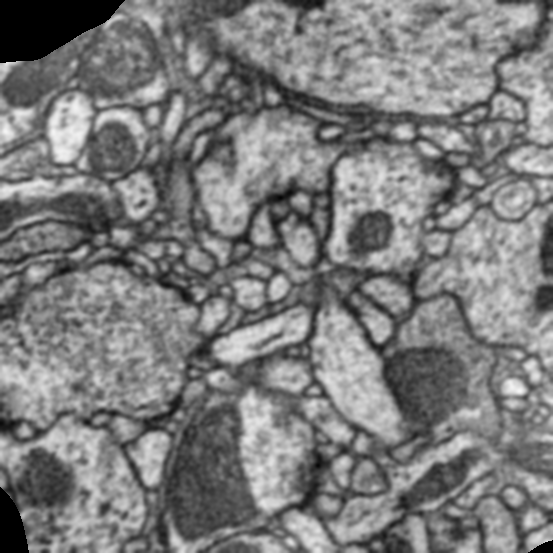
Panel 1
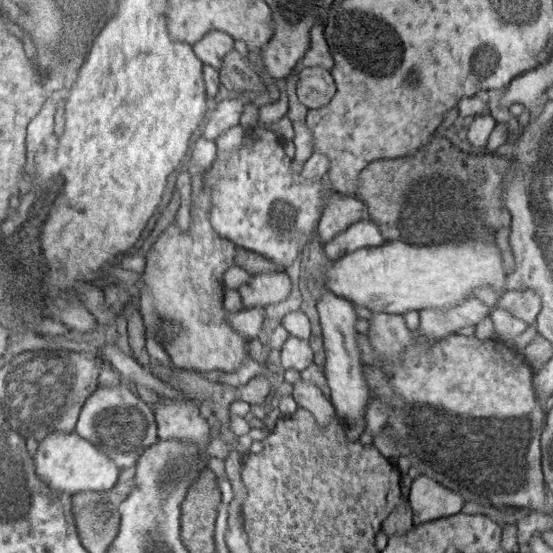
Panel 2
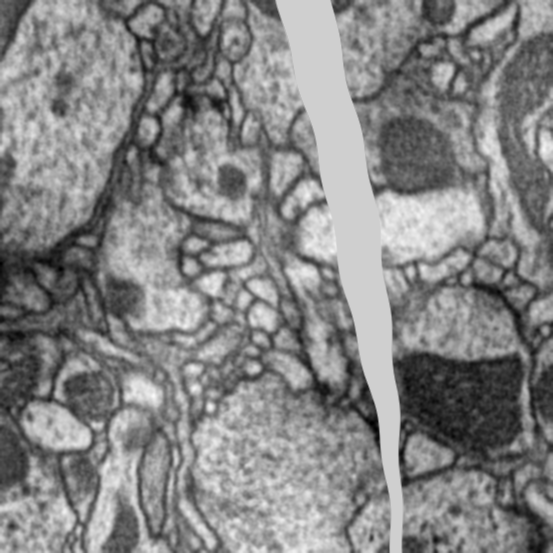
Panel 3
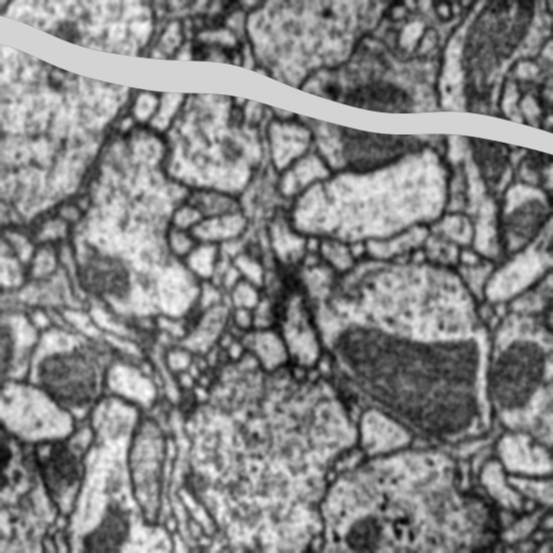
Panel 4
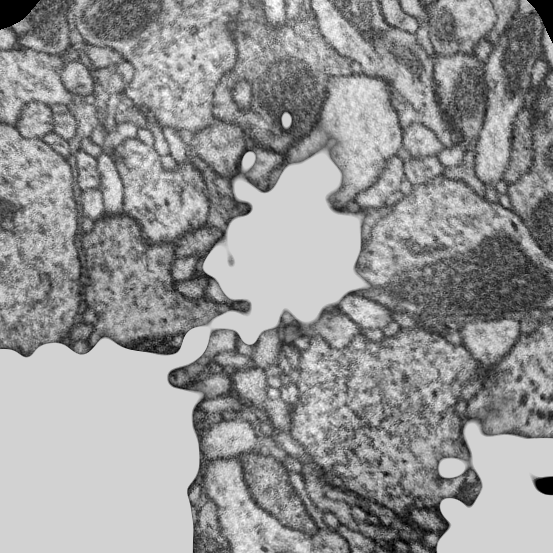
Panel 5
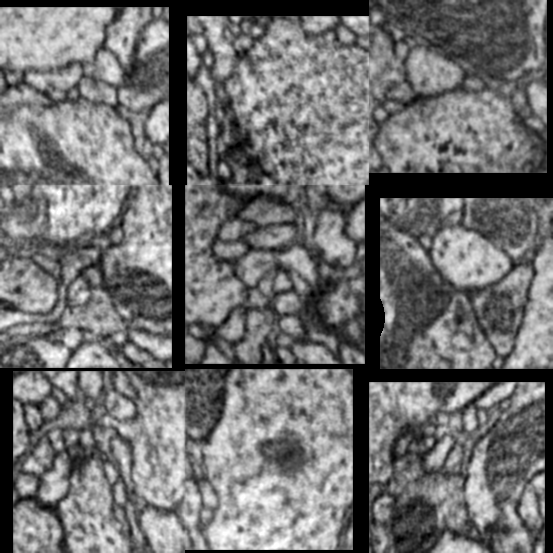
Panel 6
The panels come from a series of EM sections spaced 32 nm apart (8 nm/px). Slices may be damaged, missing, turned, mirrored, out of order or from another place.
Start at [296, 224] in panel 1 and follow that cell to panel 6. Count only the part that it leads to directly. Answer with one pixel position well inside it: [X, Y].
[275, 237]

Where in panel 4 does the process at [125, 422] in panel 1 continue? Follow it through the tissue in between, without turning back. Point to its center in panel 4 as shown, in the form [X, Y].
[351, 460]

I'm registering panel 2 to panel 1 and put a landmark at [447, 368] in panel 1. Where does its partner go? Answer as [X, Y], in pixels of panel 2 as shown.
[433, 188]

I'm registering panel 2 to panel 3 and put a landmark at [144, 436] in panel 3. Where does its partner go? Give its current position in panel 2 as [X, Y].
[187, 471]

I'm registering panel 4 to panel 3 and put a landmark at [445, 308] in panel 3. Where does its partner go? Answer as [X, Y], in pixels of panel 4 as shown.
[396, 287]

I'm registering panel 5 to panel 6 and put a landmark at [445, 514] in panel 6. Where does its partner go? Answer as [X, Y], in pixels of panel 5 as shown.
[315, 65]

